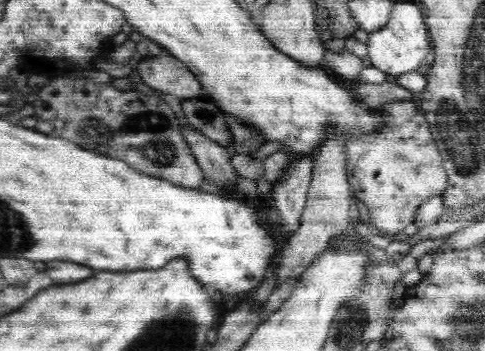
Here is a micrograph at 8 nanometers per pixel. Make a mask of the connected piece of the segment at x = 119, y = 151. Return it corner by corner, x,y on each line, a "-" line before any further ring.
83,78
51,80
39,89
36,100
31,103
37,119
49,121
54,127
54,134
61,139
76,143
79,147
127,162
134,170
153,176
184,188
199,188
204,179
204,171
196,162
183,131
180,130
179,119
173,109
163,99
149,96
137,90
121,90
101,82
83,81

